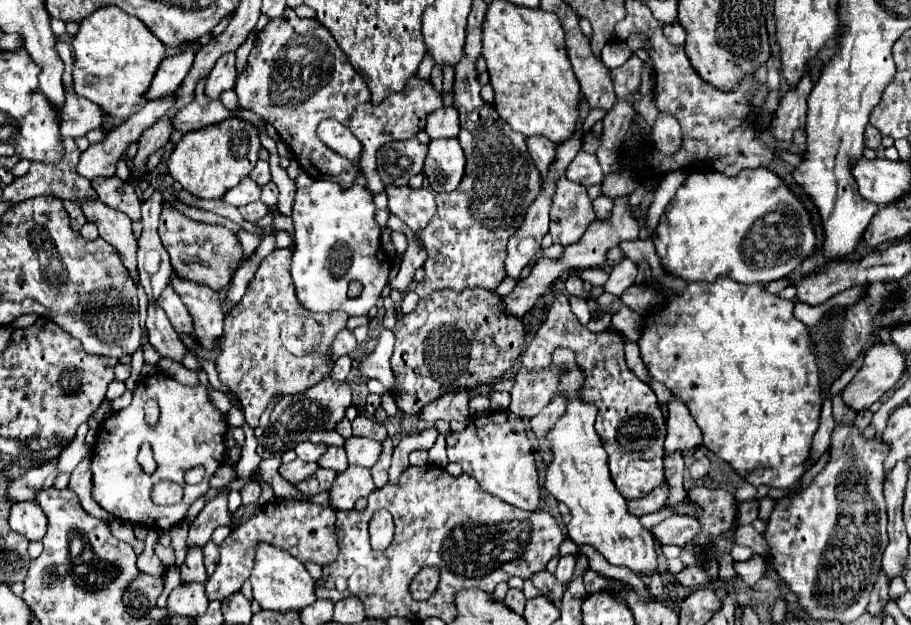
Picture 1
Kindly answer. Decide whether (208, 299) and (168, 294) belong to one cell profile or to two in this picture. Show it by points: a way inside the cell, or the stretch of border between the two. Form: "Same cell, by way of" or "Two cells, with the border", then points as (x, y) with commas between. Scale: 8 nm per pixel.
Two cells, with the border (170, 285), (180, 295), (182, 302), (192, 315), (193, 336)

